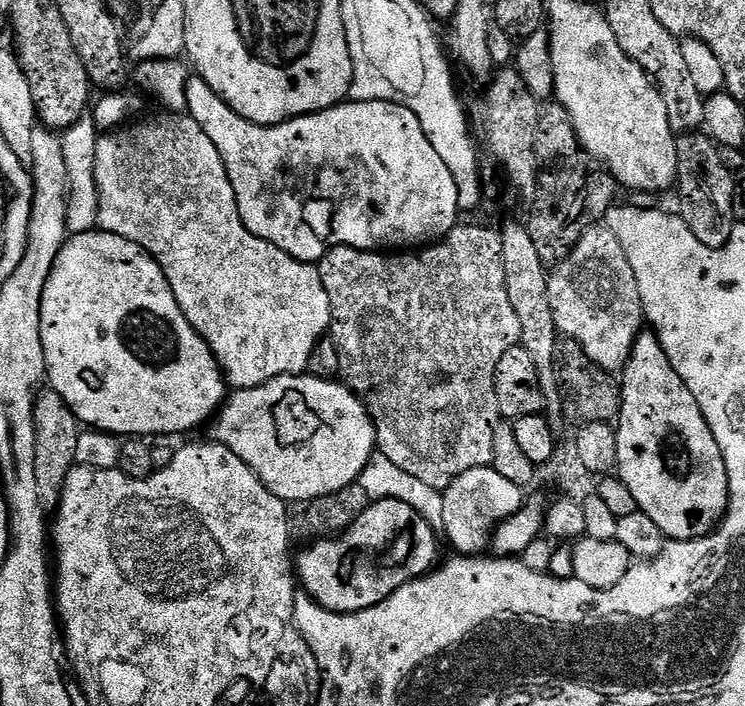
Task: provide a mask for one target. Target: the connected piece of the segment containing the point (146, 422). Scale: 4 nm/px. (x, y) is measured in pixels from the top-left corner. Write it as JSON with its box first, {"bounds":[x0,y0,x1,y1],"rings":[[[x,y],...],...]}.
{"bounds":[40,230,230,438],"rings":[[[93,230],[72,236],[64,241],[64,248],[58,254],[52,267],[52,273],[48,275],[48,282],[44,287],[42,306],[40,307],[40,333],[42,334],[44,357],[48,362],[46,376],[50,381],[51,391],[58,393],[68,403],[70,410],[81,425],[98,432],[107,432],[117,438],[180,436],[183,432],[192,432],[195,428],[202,427],[208,419],[211,421],[221,411],[230,392],[230,385],[223,368],[216,361],[216,356],[208,343],[196,333],[194,326],[190,326],[190,322],[182,314],[182,310],[170,290],[170,282],[165,278],[156,259],[134,242],[130,242],[118,234]]]}

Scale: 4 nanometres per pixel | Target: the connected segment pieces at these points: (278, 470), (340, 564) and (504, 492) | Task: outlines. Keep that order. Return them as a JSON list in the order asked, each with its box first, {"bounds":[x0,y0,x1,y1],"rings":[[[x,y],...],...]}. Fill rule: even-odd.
[{"bounds":[215,374,378,502],"rings":[[[297,374],[277,376],[257,388],[239,389],[223,405],[215,421],[215,443],[225,444],[230,450],[234,450],[242,458],[242,462],[246,462],[246,466],[250,466],[258,474],[262,483],[285,502],[311,502],[348,488],[359,481],[364,469],[372,463],[378,441],[376,425],[364,407],[364,401],[347,383],[335,384],[336,382],[332,378]]]},{"bounds":[298,498,440,612],"rings":[[[380,498],[369,503],[356,523],[343,533],[341,540],[320,540],[313,548],[300,552],[298,559],[303,563],[304,581],[308,588],[320,596],[322,606],[332,612],[361,612],[364,608],[373,608],[387,596],[393,596],[403,584],[418,580],[428,575],[437,567],[436,559],[440,556],[440,540],[432,529],[433,521],[421,516],[401,500]]]},{"bounds":[442,466,526,558],"rings":[[[491,466],[471,468],[468,475],[455,480],[451,488],[443,493],[442,513],[444,528],[448,531],[448,540],[456,547],[455,551],[459,555],[468,555],[472,558],[487,553],[497,526],[523,508],[526,502],[524,496],[522,488],[514,486],[514,482],[510,482],[507,478],[502,478],[502,474],[498,474]],[[474,531],[476,531],[476,541],[474,541]]]}]

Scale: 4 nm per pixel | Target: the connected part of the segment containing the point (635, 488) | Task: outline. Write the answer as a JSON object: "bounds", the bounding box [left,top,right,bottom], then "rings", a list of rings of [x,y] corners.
{"bounds":[615,330,728,541],"rings":[[[651,330],[641,331],[637,335],[636,345],[632,347],[632,357],[628,359],[628,365],[622,370],[620,415],[616,428],[616,441],[618,442],[618,458],[616,459],[615,471],[618,473],[618,477],[627,489],[634,494],[639,511],[645,512],[650,518],[650,522],[654,522],[658,526],[658,530],[662,530],[669,541],[697,540],[703,536],[712,535],[714,529],[724,519],[728,511],[728,471],[726,470],[724,455],[702,414],[702,410],[698,406],[698,402],[694,398],[694,394],[690,394],[686,382],[682,382],[682,378],[678,378],[674,366],[670,366],[670,358],[666,358],[666,354],[662,350],[660,339]]]}

